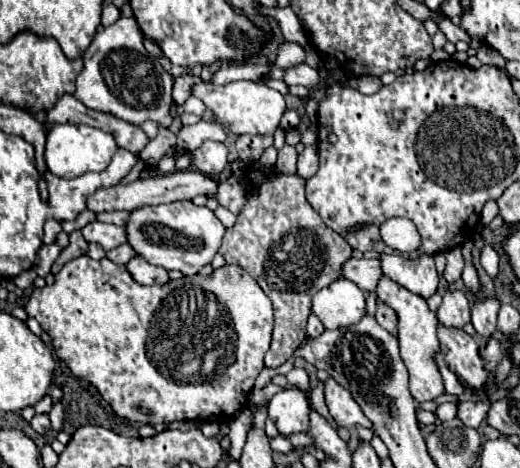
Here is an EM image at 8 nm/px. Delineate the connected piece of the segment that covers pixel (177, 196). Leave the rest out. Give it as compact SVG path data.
M185 170L185 172L173 172L157 178L145 178L145 180L135 180L127 186L117 184L107 190L97 190L89 200L87 208L95 214L99 212L113 212L113 210L139 210L145 206L157 206L157 204L171 204L175 200L191 200L199 194L215 194L217 192L217 182L213 178L207 178L205 174L199 174L197 170Z

